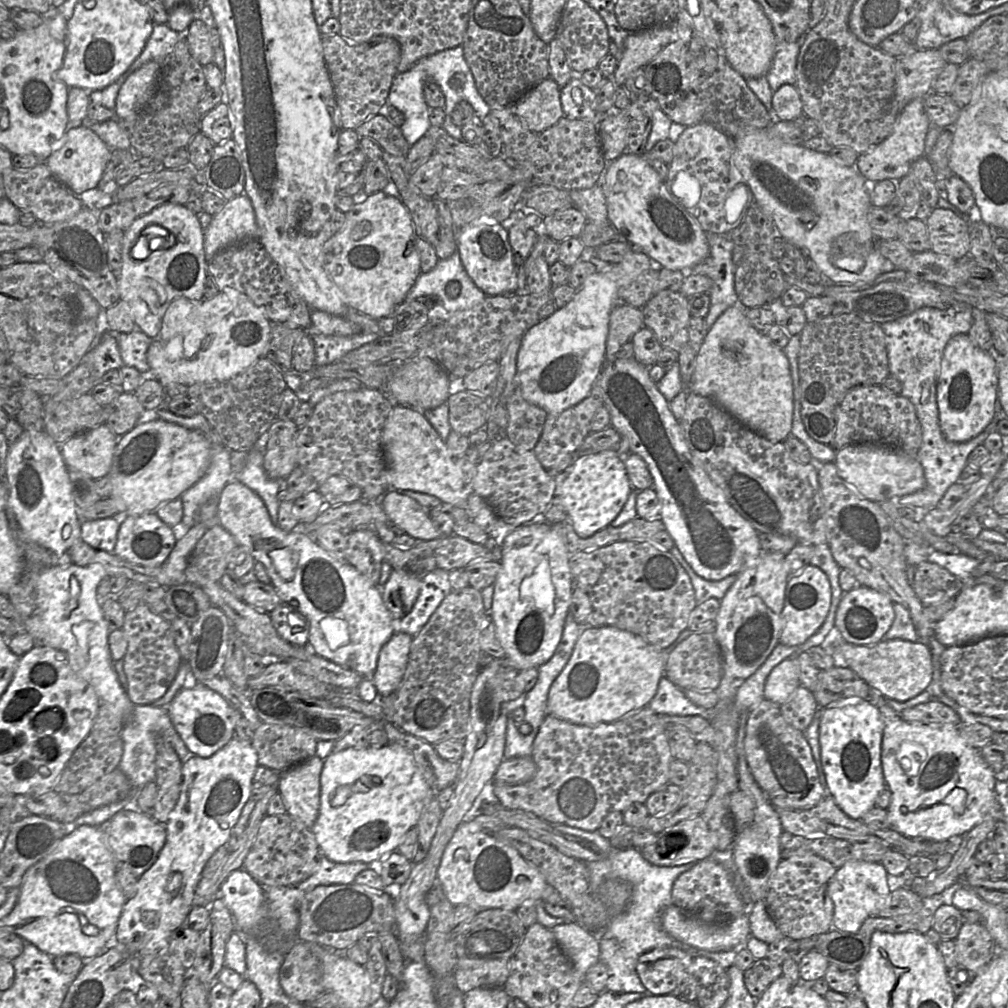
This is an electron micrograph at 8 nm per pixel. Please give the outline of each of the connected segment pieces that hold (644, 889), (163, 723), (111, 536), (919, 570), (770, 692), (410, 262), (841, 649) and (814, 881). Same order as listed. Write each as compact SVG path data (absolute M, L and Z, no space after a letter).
M565 824L552 825L561 833L593 842L606 853L604 859L586 863L589 872L589 891L591 894L597 893L599 887L607 879L619 878L632 885L632 895L627 906L618 913L610 914L604 930L598 934L600 960L608 969L607 991L616 993L644 993L646 988L636 972L637 960L643 953L657 947L678 948L691 956L706 957L724 969L728 969L734 965L736 954L745 948L745 944L728 951L710 952L675 940L662 927L661 914L666 907L673 904L673 884L679 875L689 870L694 863L680 866L656 866L644 858L640 849L634 847L614 849L610 844L610 839L603 837L598 831L585 831Z
M135 704L126 724L124 725L120 736L123 740L123 755L119 764L119 769L128 777L131 783L131 790L128 796L119 801L100 808L97 808L89 813L83 814L78 817L73 823L76 826L90 825L100 826L110 818L112 818L117 812L121 810L134 810L139 809L135 806L137 796L143 786L148 782L155 782L156 780L156 738L157 736L163 736L167 740L179 759L184 762L188 759L188 748L184 741L175 730L172 721L170 719L167 708L155 707L152 705Z
M115 514L113 517L83 521L81 539L93 548L113 552L120 524L126 516Z
M923 561L915 566L913 589L924 606L955 598L963 588L962 580L936 563Z
M795 658L785 659L768 675L764 686L764 698L780 706L799 686L799 668Z
M379 191L368 195L365 201L355 203L345 213L343 226L325 243L322 250L322 266L340 292L341 300L350 309L374 319L389 316L404 300L421 273L412 219L400 198Z
M893 639L881 640L874 645L856 645L843 641L834 644L834 652L841 653L846 666L885 698L900 702L909 700L924 692L932 681L931 651L921 642Z
M807 849L793 850L789 853L789 857L781 859L769 881L764 902L770 917L784 937L802 940L817 937L833 929L834 904L829 894L829 886L836 870L832 863Z

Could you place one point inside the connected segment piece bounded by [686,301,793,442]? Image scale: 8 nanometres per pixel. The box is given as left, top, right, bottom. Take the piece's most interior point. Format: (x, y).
(740, 369)

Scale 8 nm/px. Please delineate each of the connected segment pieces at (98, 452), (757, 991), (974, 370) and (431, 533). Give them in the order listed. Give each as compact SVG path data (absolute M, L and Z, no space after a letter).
M103 423L74 435L60 445L60 451L67 468L99 479L106 476L111 468L119 438Z
M763 958L755 960L744 972L744 984L749 994L759 999L770 984L782 976L781 965Z
M956 334L947 343L937 382L939 423L949 442L966 442L980 434L995 415L998 361L993 353L974 345L968 334Z
M389 489L381 497L381 505L392 522L416 540L446 537L434 526L427 509L401 491Z

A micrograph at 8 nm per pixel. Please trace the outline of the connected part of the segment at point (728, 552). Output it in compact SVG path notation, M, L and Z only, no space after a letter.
M634 357L616 359L604 364L601 372L601 387L604 405L610 413L611 426L628 439L630 453L639 455L646 462L653 478L654 490L662 505L660 519L693 571L710 581L738 575L742 570L753 565L763 551L759 532L731 506L723 490L710 479L701 463L693 456L685 441L680 420L674 417L669 402L650 378L649 368Z

